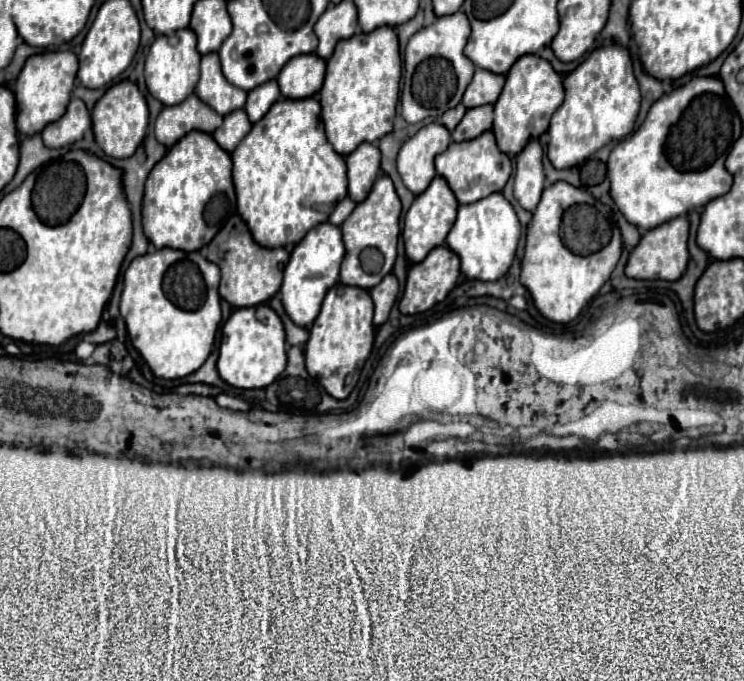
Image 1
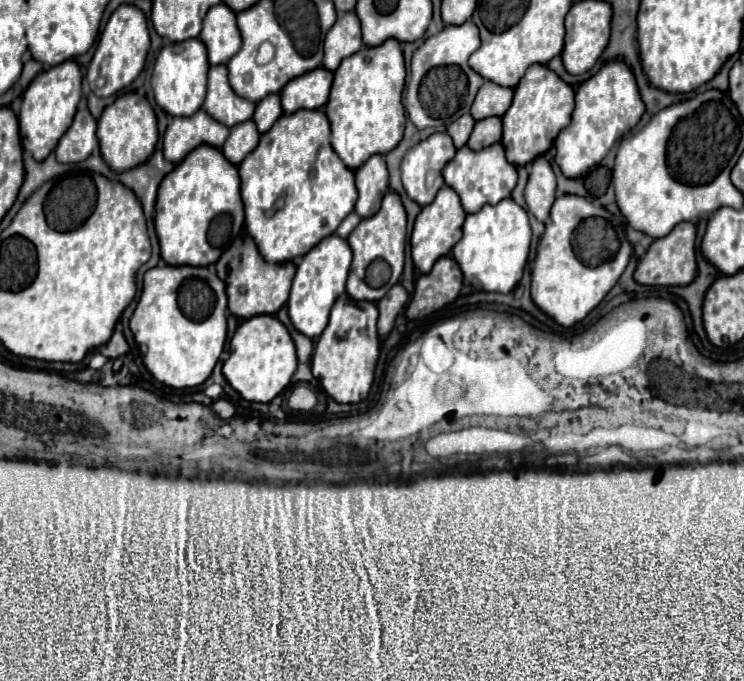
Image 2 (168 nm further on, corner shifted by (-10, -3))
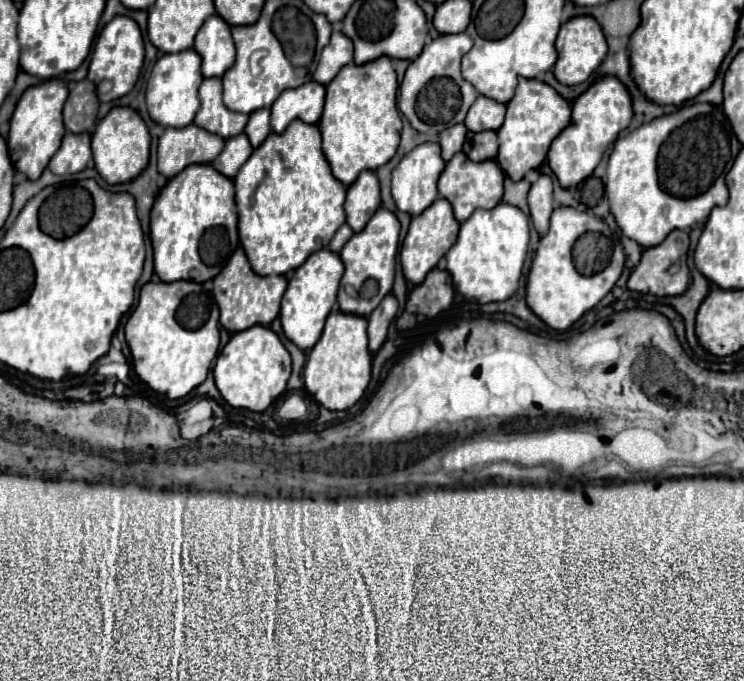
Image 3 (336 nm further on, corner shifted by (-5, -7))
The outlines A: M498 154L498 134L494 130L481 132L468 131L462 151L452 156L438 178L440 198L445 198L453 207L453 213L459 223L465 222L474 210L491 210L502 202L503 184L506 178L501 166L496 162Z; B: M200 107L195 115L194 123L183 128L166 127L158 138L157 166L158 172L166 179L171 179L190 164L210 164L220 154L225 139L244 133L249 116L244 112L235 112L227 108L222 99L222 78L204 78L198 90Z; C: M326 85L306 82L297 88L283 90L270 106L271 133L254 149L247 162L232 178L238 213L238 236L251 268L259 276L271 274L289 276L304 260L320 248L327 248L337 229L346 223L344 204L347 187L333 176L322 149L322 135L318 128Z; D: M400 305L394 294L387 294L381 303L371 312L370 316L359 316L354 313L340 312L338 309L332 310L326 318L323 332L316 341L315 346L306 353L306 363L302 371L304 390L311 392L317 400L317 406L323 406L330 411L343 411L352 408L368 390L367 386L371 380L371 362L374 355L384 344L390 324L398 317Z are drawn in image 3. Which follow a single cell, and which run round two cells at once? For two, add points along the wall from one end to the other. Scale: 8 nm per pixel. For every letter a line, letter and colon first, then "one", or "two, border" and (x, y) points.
A: two, border (462, 150), (470, 159), (475, 161), (495, 159)
B: two, border (193, 123), (197, 123), (224, 139)
C: two, border (317, 125), (315, 123), (306, 123), (302, 119), (296, 118), (282, 131), (272, 131)
D: two, border (366, 317), (367, 346), (372, 354)

